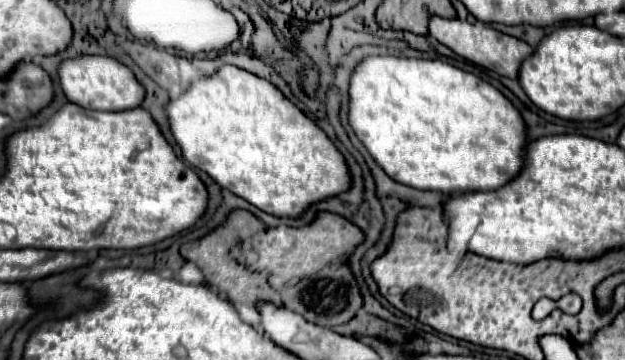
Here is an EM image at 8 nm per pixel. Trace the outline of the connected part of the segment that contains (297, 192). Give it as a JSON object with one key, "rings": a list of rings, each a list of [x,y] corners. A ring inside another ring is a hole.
{"rings":[[[224,64],[218,68],[218,74],[192,80],[178,98],[166,102],[164,112],[170,132],[180,144],[182,156],[188,164],[206,172],[220,188],[230,190],[272,216],[300,216],[306,204],[324,200],[326,196],[336,196],[348,188],[346,162],[330,138],[310,118],[306,118],[302,110],[284,98],[274,84],[238,66]],[[260,166],[282,166],[282,172],[268,174],[268,170],[260,170]]]}

